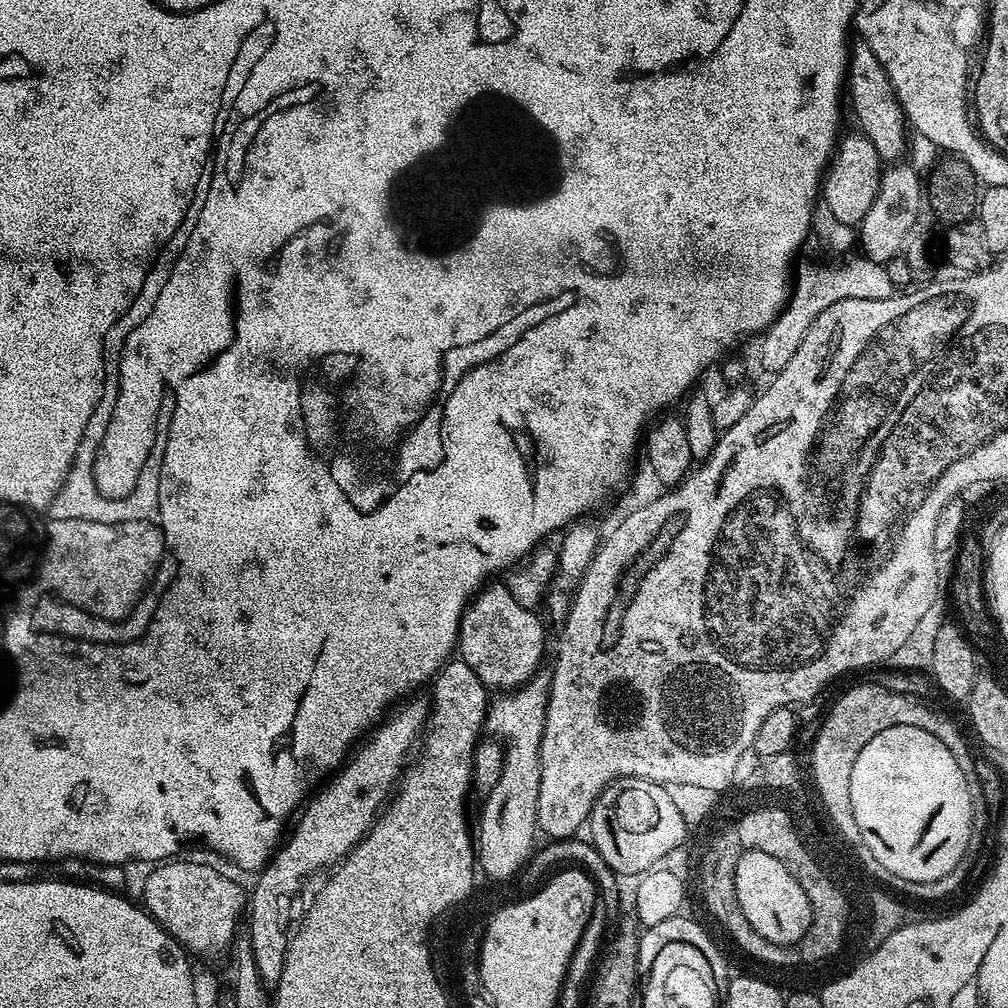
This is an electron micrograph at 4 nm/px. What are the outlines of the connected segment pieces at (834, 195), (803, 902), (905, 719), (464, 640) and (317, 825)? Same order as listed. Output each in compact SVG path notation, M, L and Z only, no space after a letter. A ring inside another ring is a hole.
M852 130L849 136L839 137L835 153L822 180L822 202L842 222L858 226L866 218L870 206L874 206L874 196L878 194L882 161L874 142L859 130Z
M741 851L734 874L734 886L738 894L738 906L742 906L746 922L754 926L762 938L785 946L799 945L812 924L810 902L802 886L798 886L794 874L790 874L790 870L786 870L778 858L761 852Z
M875 682L860 684L857 688L850 689L833 706L832 713L825 718L824 725L821 726L820 733L817 734L816 741L812 744L810 762L824 762L824 768L822 768L822 764L820 764L820 768L810 766L810 773L822 780L821 789L828 790L826 800L829 811L832 812L832 816L836 816L836 824L840 824L840 828L844 828L844 832L848 832L848 836L852 836L852 840L856 840L858 822L854 822L854 814L849 800L850 770L854 766L858 754L862 754L862 746L866 746L866 742L870 742L870 738L882 734L882 730L890 730L890 726L918 726L922 730L934 734L934 738L938 738L938 742L942 742L942 746L946 746L946 750L950 750L950 754L954 754L954 762L958 762L958 767L961 768L970 790L972 817L976 819L976 832L980 832L980 828L990 828L990 824L984 821L984 816L988 813L986 802L980 804L982 786L976 788L976 783L979 782L979 776L976 773L978 760L972 757L972 752L968 749L963 734L946 717L939 716L930 705L923 704L922 701L916 699L920 698L912 694L898 694L894 690L886 690ZM835 788L840 788L840 796L835 792Z
M492 582L487 585L483 590L476 593L472 597L472 603L464 609L464 617L460 619L460 639L458 641L458 656L459 659L466 662L466 666L470 666L470 670L474 670L474 674L478 674L478 678L484 684L484 687L489 690L495 690L497 693L503 694L505 692L511 692L520 688L523 684L528 683L537 672L541 671L542 664L540 659L544 656L544 624L539 620L537 613L526 606L522 606L521 603L516 602L512 594L508 592L508 588L504 582Z
M409 699L400 706L405 708L397 707L351 753L347 763L327 781L329 784L303 805L295 821L297 824L292 837L290 832L272 859L255 877L256 885L252 892L250 888L250 899L246 904L246 926L248 924L252 930L250 939L254 962L265 986L276 985L282 978L282 966L286 966L290 928L284 925L284 911L288 908L288 899L299 890L300 883L311 872L319 868L328 870L339 864L372 829L372 823L393 795L406 767L404 756L413 755L418 737L428 723L429 705L416 699Z

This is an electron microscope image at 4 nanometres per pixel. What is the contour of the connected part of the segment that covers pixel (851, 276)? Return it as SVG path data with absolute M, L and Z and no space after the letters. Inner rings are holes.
M857 256L844 264L836 264L834 266L826 266L824 264L804 264L797 267L794 283L791 289L788 303L785 305L780 316L775 323L767 329L760 342L762 342L762 350L760 352L760 360L763 368L768 371L768 374L775 374L782 371L786 363L794 358L795 351L801 346L803 338L806 336L807 330L817 320L818 315L822 314L823 310L828 310L830 306L836 302L840 302L847 298L865 298L865 299L882 299L895 295L896 289L893 282L890 281L888 269L883 264L874 263L873 260L865 256Z

